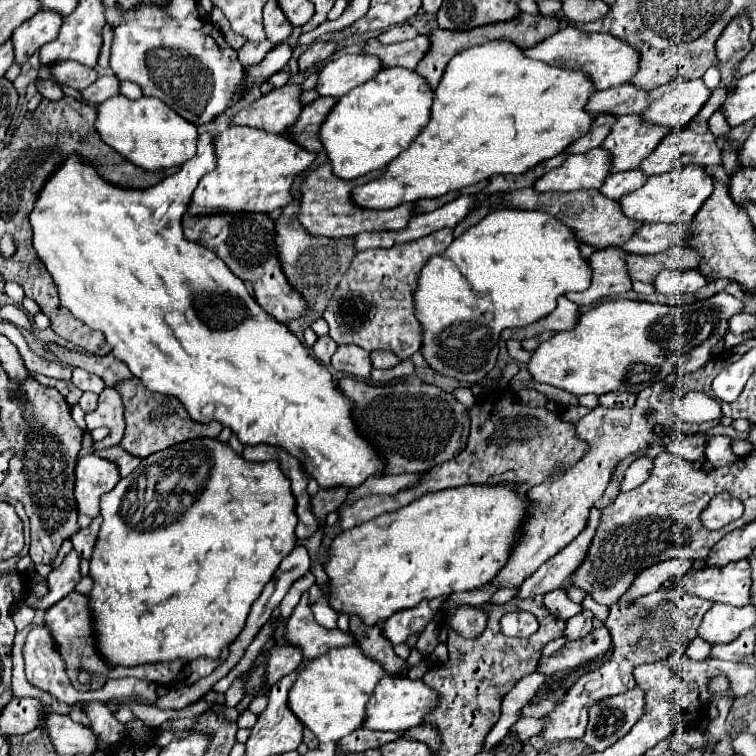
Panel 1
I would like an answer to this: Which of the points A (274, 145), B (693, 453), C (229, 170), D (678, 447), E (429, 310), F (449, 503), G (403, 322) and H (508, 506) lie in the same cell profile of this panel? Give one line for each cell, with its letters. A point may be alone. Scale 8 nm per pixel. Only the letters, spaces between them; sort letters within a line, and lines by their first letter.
A C
B D
E
F H
G

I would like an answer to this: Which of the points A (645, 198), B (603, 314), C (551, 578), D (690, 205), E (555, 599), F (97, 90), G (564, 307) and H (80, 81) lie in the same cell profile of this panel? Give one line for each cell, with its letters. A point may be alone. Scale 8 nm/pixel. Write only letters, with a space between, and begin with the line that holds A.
A D
B
C
E
F
G
H

